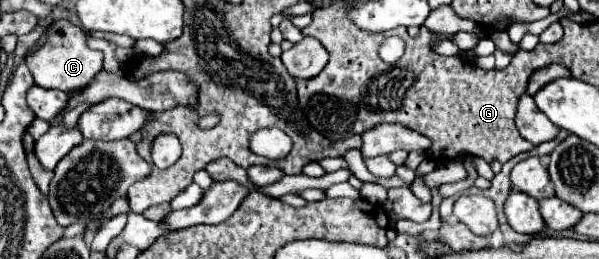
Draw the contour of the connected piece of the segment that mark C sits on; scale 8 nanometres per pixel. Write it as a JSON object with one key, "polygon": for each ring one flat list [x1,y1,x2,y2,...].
{"polygon":[[57,20,49,24,45,46,25,58,35,84,47,90,63,90,67,94,81,92,85,86,89,86,95,74,103,70,103,54,87,48,85,36,87,34,81,28,73,26,69,20]]}

